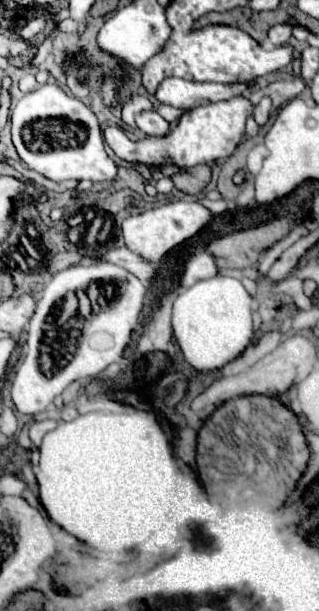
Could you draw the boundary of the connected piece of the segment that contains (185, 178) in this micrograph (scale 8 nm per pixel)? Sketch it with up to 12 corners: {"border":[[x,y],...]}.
{"border":[[209,166],[173,176],[177,190],[197,196],[211,178]]}

